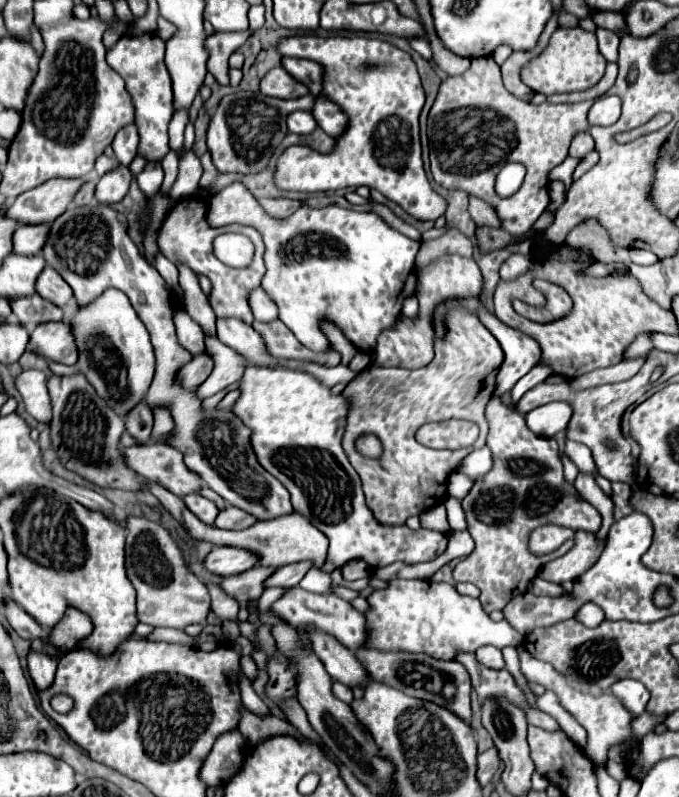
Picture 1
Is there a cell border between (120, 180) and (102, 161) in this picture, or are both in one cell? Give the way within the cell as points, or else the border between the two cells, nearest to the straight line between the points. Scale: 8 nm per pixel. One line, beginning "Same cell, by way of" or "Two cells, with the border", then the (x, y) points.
Two cells, with the border (98, 178), (102, 178), (104, 175), (106, 175), (106, 173), (111, 173), (111, 170), (116, 170), (121, 164)

